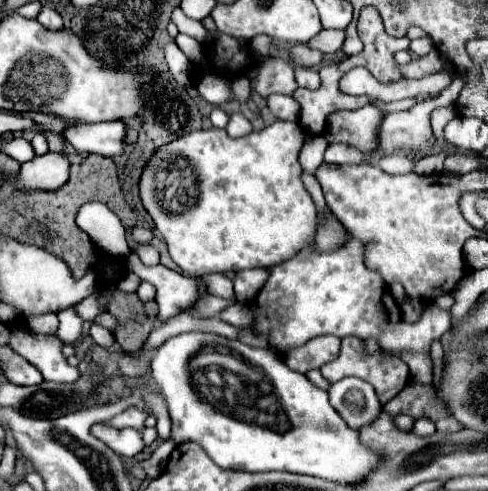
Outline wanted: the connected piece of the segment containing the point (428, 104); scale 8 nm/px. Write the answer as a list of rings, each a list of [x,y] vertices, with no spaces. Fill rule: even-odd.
[[[424,100],[410,110],[386,114],[380,126],[380,146],[384,150],[410,148],[414,152],[430,154],[432,130],[430,112],[436,108],[434,100]]]

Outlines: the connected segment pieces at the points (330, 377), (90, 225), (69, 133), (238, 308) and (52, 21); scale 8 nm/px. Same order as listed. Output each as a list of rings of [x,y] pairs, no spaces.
[[[342,338],[342,344],[340,344],[340,352],[334,360],[326,362],[324,366],[320,366],[320,372],[322,376],[328,380],[328,382],[338,382],[346,376],[356,376],[356,378],[362,378],[366,382],[370,382],[376,390],[376,396],[380,400],[380,404],[386,404],[388,400],[392,400],[408,382],[410,374],[408,374],[408,366],[406,362],[402,362],[400,358],[396,356],[380,356],[380,354],[372,354],[372,358],[364,358],[364,354],[360,354],[360,342],[358,338]]]
[[[102,202],[84,204],[76,214],[76,224],[86,232],[92,242],[112,256],[128,256],[130,246],[124,236],[124,228],[118,216]]]
[[[98,122],[98,124],[80,124],[64,130],[66,142],[70,142],[78,154],[98,154],[102,158],[114,158],[124,152],[126,124],[116,122]]]
[[[236,302],[236,304],[232,304],[220,312],[220,320],[228,322],[232,326],[238,326],[238,328],[248,328],[254,322],[254,314],[246,304]]]
[[[42,6],[42,12],[38,14],[38,20],[42,26],[50,30],[62,30],[62,16],[52,8],[52,6]]]

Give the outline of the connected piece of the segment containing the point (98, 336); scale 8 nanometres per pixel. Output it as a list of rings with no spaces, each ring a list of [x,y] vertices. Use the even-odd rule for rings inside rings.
[[[92,324],[92,326],[90,326],[90,336],[92,336],[92,340],[94,340],[98,346],[102,346],[102,348],[110,348],[110,346],[114,344],[112,332],[110,332],[110,330],[104,330],[104,328],[98,326],[98,324]]]

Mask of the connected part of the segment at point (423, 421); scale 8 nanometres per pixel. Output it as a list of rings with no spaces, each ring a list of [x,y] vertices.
[[[420,418],[420,420],[416,420],[416,422],[414,422],[412,432],[414,432],[416,436],[430,436],[430,434],[434,434],[434,432],[436,432],[436,428],[432,426],[432,422],[430,422],[428,418]]]

